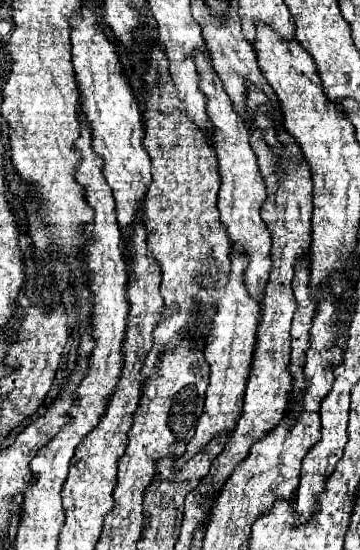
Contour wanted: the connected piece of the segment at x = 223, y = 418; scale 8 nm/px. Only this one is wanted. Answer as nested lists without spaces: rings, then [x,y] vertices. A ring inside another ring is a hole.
[[[231,252],[231,274],[229,282],[225,286],[225,292],[217,304],[217,314],[213,318],[213,328],[207,338],[207,348],[205,348],[205,360],[211,366],[211,382],[207,388],[207,400],[203,414],[197,424],[197,432],[187,444],[187,452],[179,458],[179,466],[187,462],[193,454],[197,454],[207,442],[215,438],[219,432],[233,430],[237,424],[239,414],[243,412],[243,394],[245,394],[245,384],[249,378],[249,368],[251,368],[251,358],[255,350],[255,332],[261,316],[261,306],[255,302],[243,284],[243,272],[247,266],[247,258],[243,258],[237,252]]]

